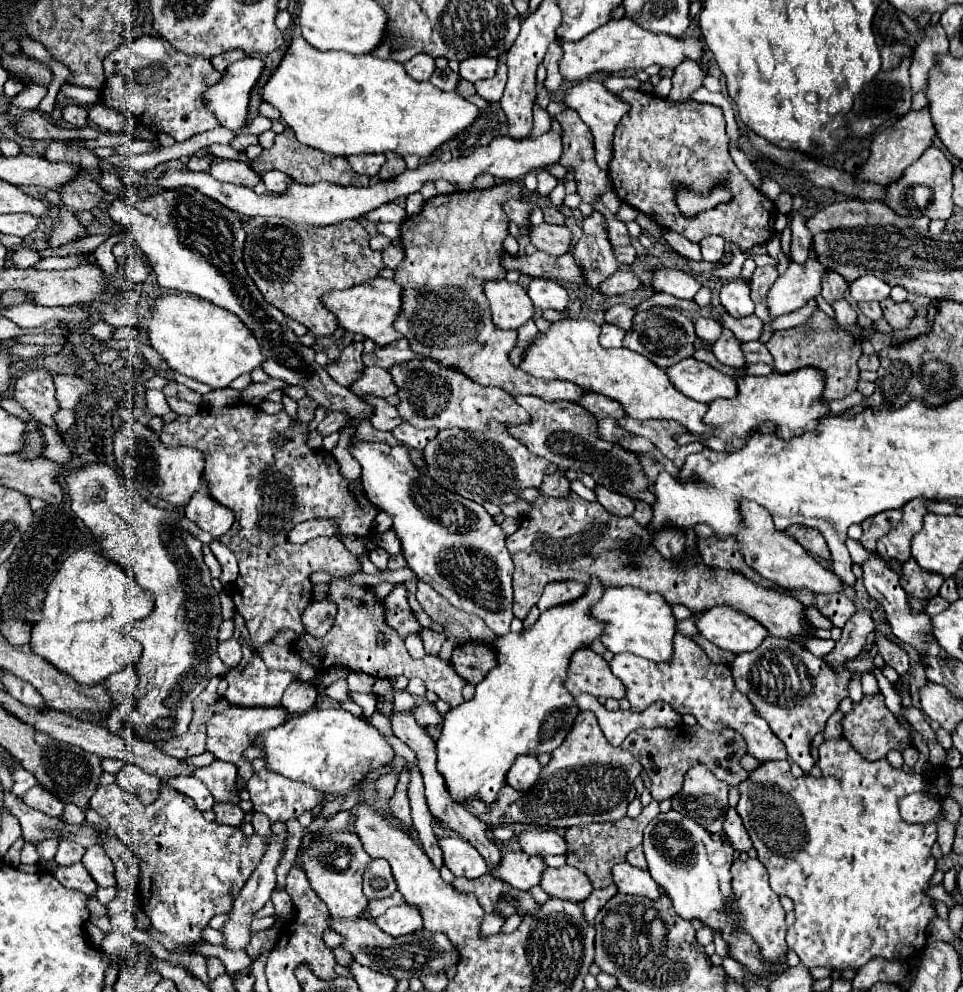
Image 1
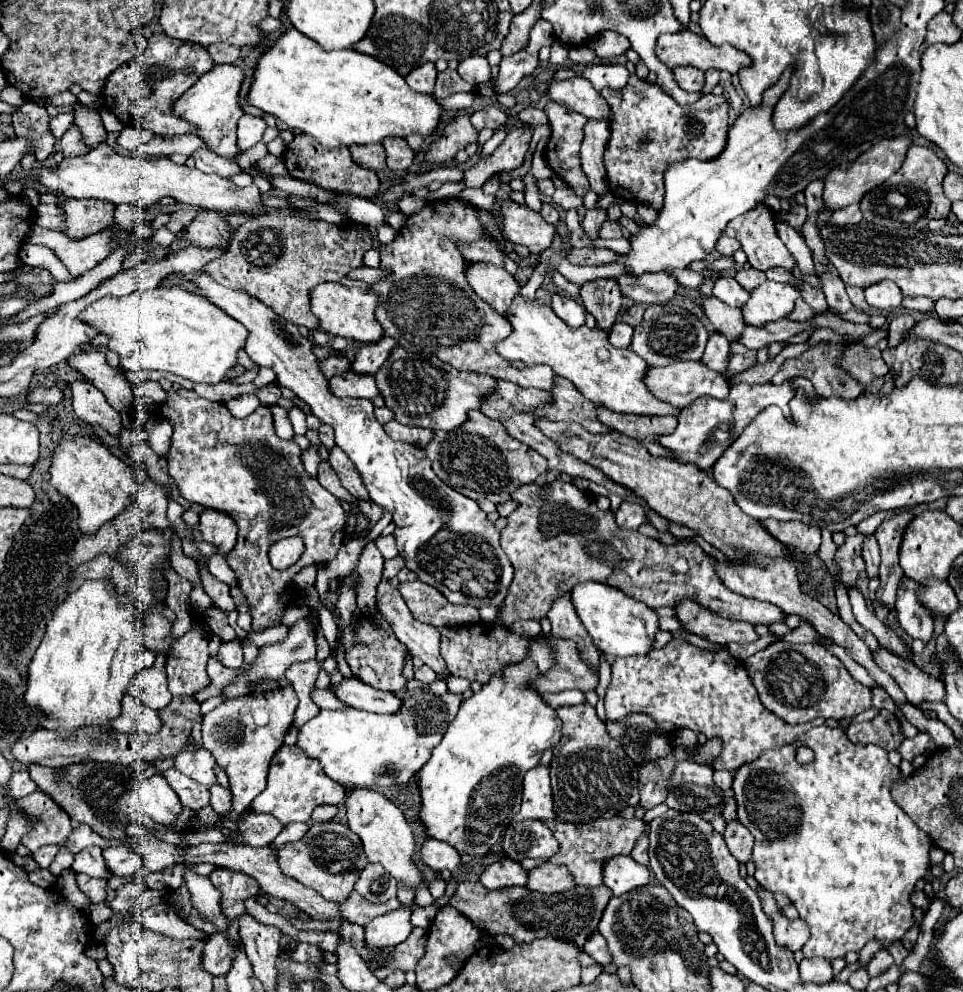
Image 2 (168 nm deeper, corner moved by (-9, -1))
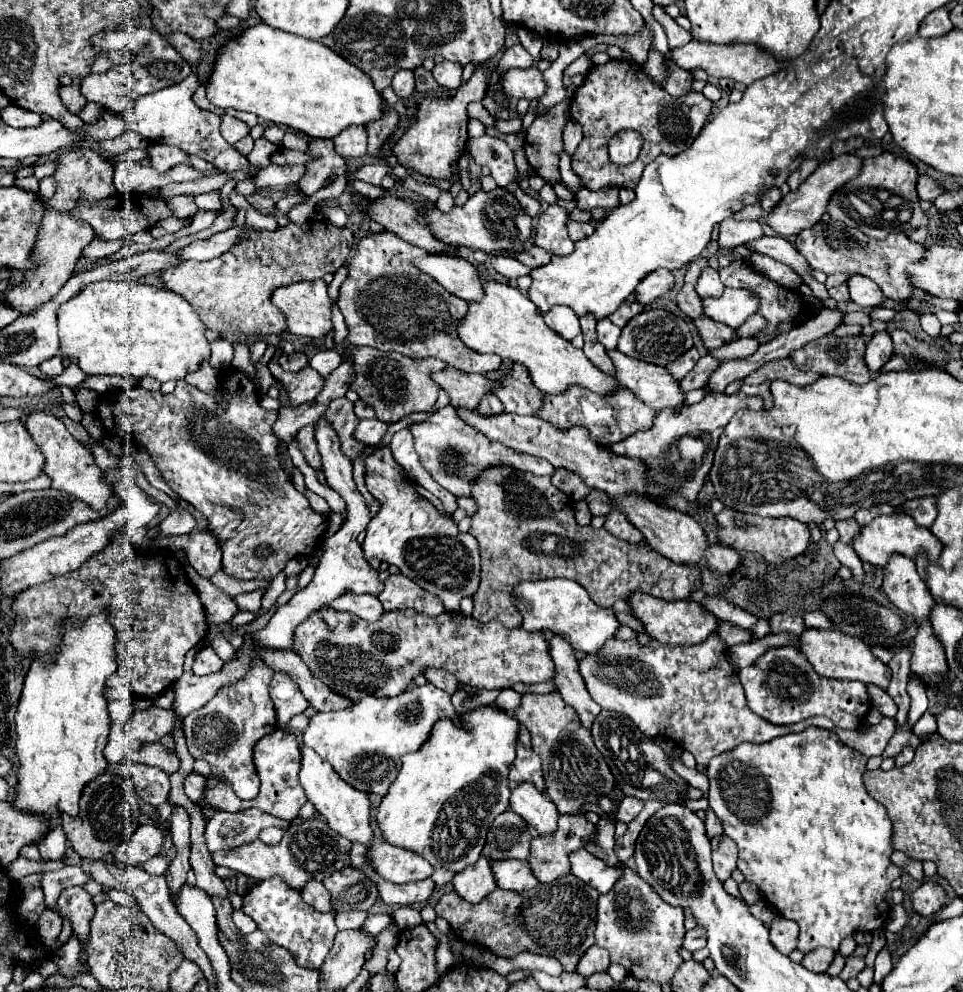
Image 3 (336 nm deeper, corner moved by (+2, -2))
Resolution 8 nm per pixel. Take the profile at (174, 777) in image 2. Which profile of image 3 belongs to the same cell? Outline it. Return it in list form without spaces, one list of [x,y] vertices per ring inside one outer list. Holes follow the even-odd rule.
[[[121,762],[115,766],[107,766],[107,772],[113,776],[127,778],[133,784],[135,794],[151,806],[161,806],[169,798],[169,790],[171,790],[169,776],[165,772],[159,772],[159,768]]]

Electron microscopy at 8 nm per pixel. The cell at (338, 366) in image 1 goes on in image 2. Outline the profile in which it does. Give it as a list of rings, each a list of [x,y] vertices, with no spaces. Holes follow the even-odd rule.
[[[336,351],[326,361],[322,361],[322,373],[326,375],[326,379],[332,379],[334,375],[344,375],[350,369],[352,369],[352,361]]]

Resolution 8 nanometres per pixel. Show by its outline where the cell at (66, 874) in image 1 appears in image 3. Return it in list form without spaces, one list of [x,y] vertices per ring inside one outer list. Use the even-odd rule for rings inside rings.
[[[83,886],[65,888],[57,900],[57,912],[71,922],[73,934],[81,944],[89,940],[89,922],[93,918],[95,904]]]

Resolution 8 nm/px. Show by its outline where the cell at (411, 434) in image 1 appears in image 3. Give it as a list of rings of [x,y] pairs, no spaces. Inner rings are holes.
[[[377,418],[375,420],[361,420],[357,424],[353,436],[355,436],[355,440],[359,440],[363,444],[377,444],[385,436],[387,428],[389,428],[389,424],[377,420]]]

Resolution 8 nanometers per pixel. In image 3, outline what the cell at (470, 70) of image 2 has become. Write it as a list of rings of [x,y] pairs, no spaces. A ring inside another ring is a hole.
[[[445,60],[441,64],[435,64],[431,74],[439,86],[443,86],[447,90],[455,90],[461,86],[461,72],[463,70],[459,68],[459,64],[451,64]]]

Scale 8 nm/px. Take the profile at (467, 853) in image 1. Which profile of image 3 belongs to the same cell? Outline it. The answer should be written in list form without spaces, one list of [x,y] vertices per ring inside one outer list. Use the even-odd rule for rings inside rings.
[[[377,840],[367,848],[367,862],[377,870],[379,876],[393,884],[407,884],[413,880],[425,880],[433,874],[431,864],[413,852],[407,852],[397,846],[387,846]]]

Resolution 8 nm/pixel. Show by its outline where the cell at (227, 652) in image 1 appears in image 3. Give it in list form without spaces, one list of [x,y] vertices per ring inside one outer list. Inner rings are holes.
[[[201,648],[195,656],[195,662],[193,662],[193,672],[199,674],[199,676],[205,676],[205,674],[213,674],[213,672],[219,672],[223,668],[223,662],[219,660],[219,656],[215,656],[213,648]]]

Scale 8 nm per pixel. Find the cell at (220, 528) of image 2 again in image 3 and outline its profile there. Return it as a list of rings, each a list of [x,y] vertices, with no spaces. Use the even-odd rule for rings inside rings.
[[[193,530],[189,534],[181,536],[159,536],[157,538],[159,546],[169,548],[169,550],[185,550],[189,564],[197,570],[199,576],[211,578],[221,570],[221,552],[219,552],[219,542],[211,532],[201,532]]]

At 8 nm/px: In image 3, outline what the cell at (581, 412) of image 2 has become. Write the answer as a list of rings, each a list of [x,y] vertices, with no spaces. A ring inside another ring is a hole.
[[[513,364],[511,370],[497,380],[497,388],[493,390],[493,394],[503,402],[505,412],[513,414],[533,416],[543,402],[543,394],[531,384],[531,378],[521,364]]]

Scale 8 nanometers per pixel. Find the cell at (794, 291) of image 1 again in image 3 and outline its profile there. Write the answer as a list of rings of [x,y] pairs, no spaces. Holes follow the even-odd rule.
[[[725,288],[721,298],[711,298],[705,296],[701,298],[703,304],[703,314],[711,320],[723,322],[729,328],[739,328],[751,314],[757,312],[759,298],[751,296],[747,290],[735,290],[735,288]]]

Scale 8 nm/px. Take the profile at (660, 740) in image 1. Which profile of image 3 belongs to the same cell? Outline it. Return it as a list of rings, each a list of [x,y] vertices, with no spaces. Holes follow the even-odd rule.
[[[625,796],[625,798],[621,800],[621,804],[619,804],[619,808],[617,808],[617,814],[615,814],[617,822],[629,824],[629,822],[643,810],[643,804],[645,804],[645,802],[641,802],[641,800],[635,800],[635,798],[631,798],[631,796]]]

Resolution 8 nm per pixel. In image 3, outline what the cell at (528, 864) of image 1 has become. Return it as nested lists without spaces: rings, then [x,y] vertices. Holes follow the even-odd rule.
[[[481,856],[481,860],[467,866],[463,872],[455,874],[451,878],[451,888],[463,900],[467,900],[471,904],[477,904],[491,890],[495,890],[495,878],[491,876],[491,868],[487,864],[487,858]]]

